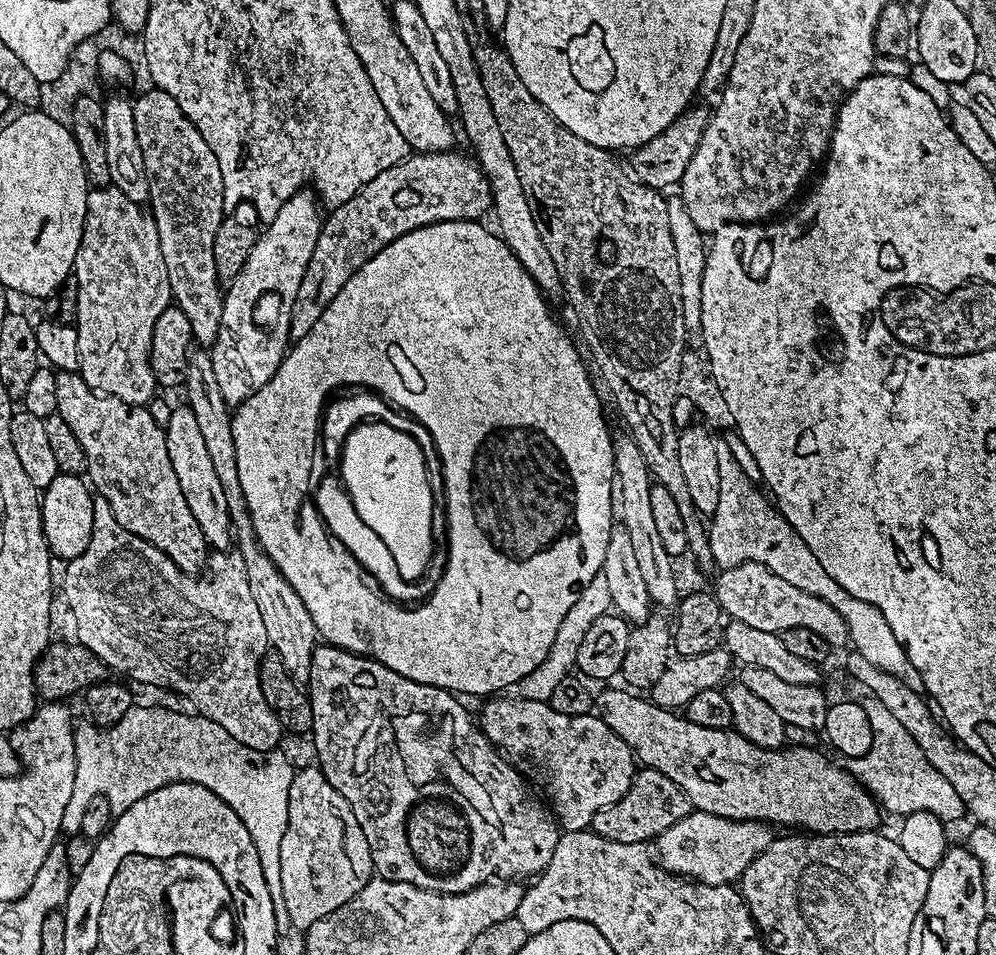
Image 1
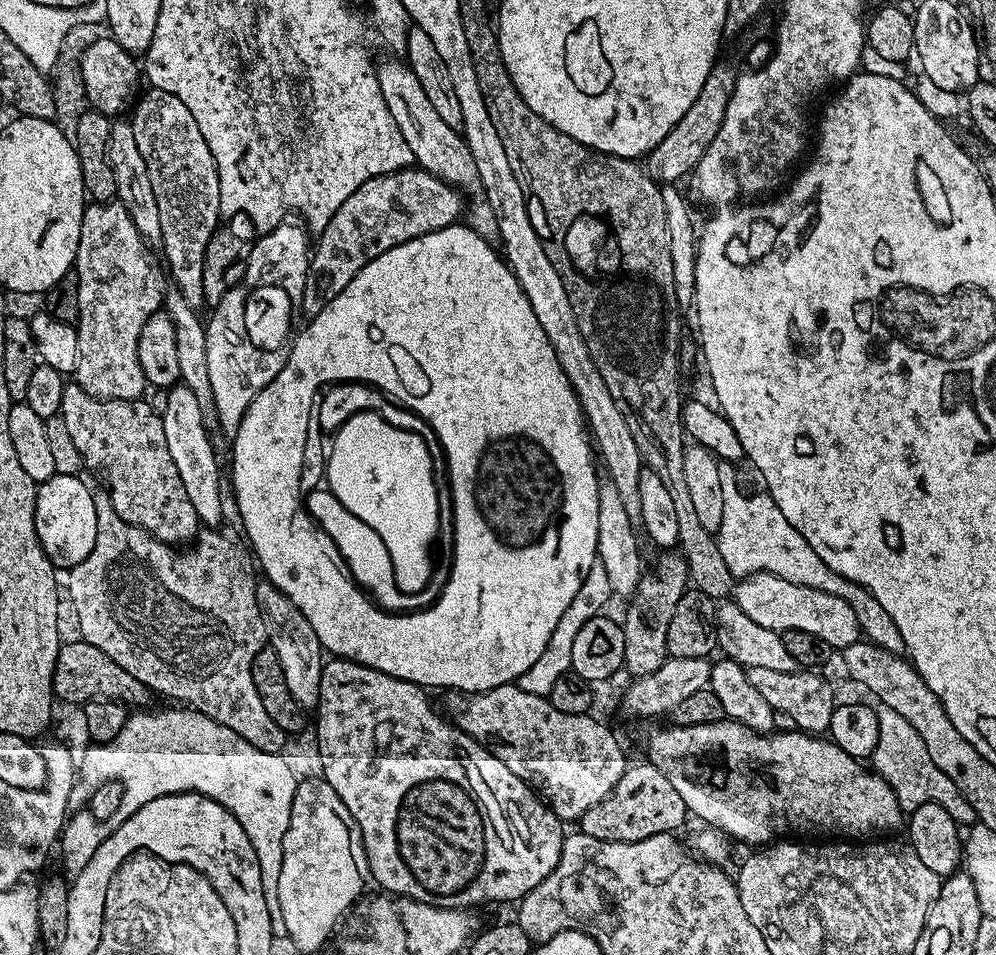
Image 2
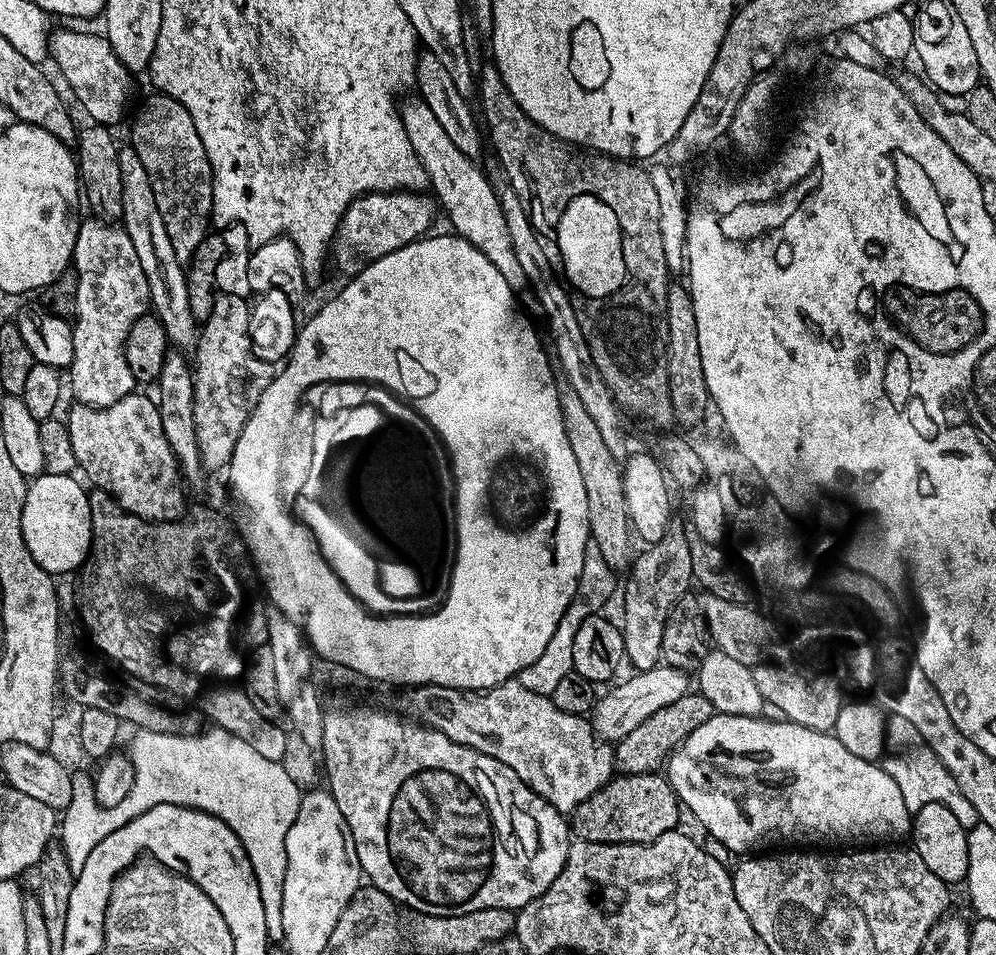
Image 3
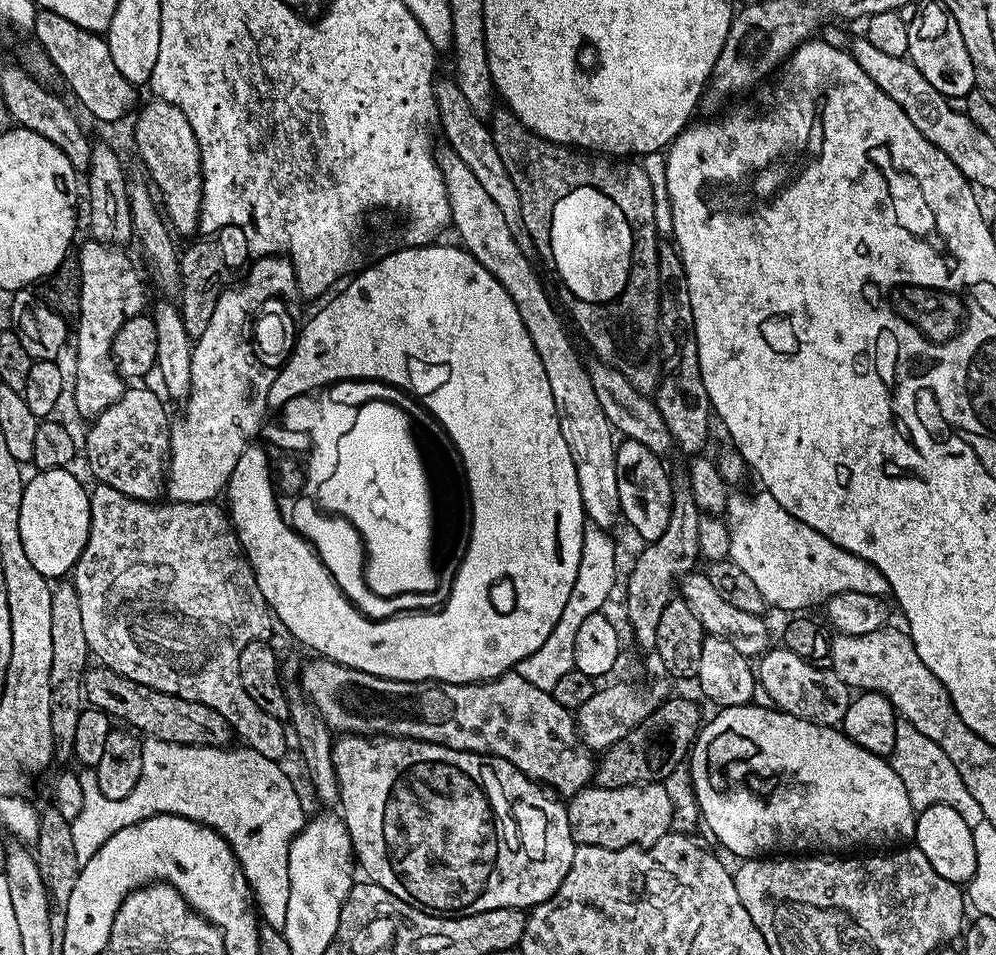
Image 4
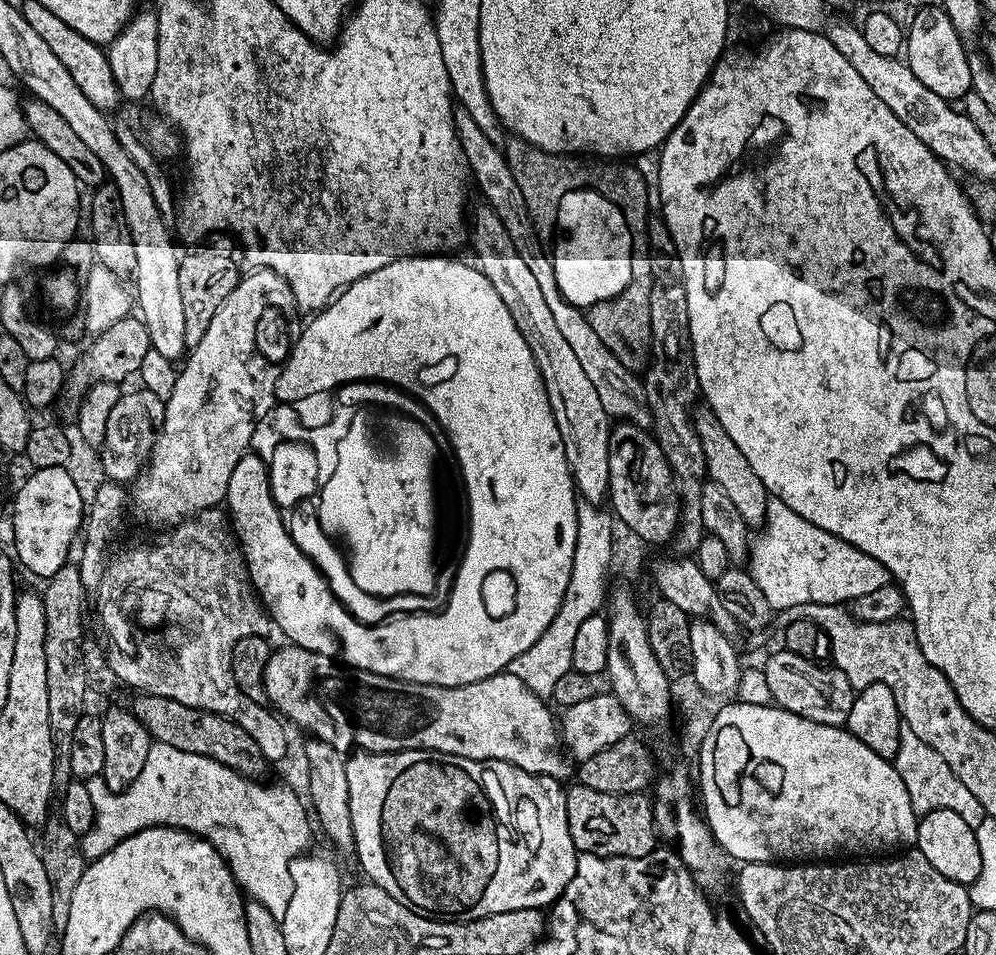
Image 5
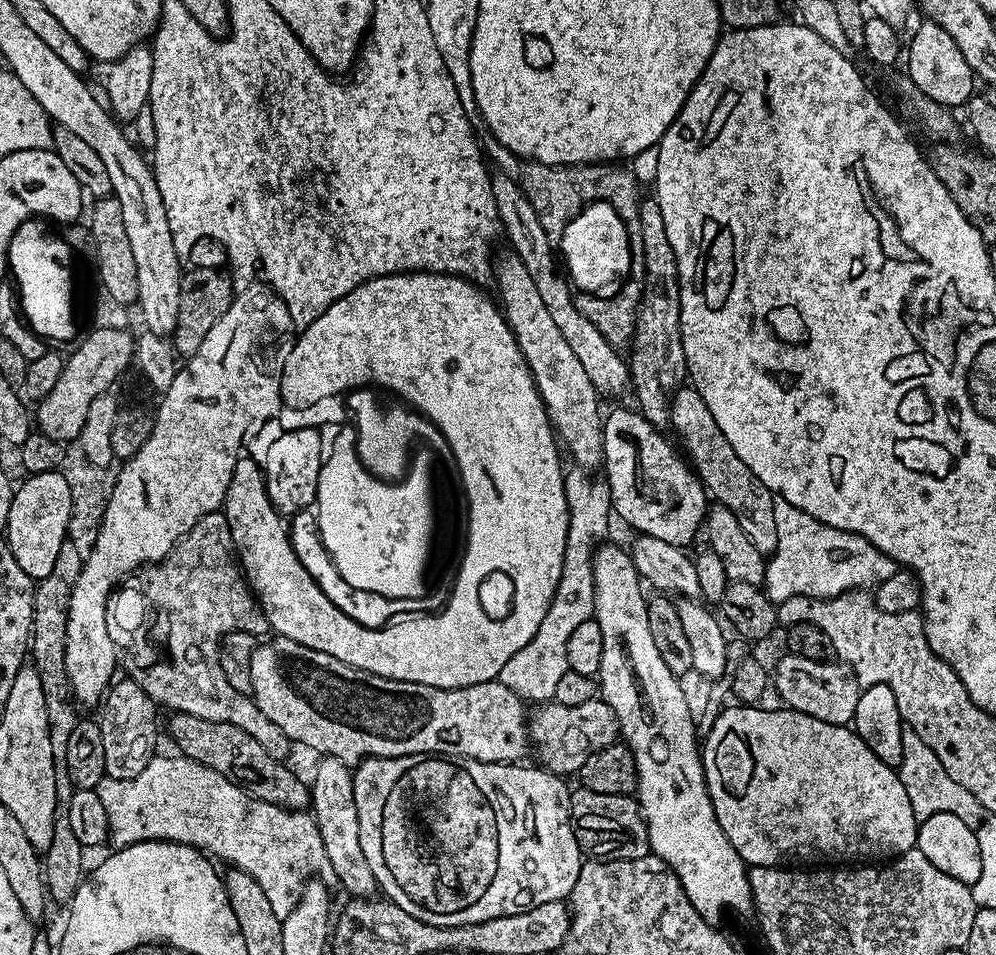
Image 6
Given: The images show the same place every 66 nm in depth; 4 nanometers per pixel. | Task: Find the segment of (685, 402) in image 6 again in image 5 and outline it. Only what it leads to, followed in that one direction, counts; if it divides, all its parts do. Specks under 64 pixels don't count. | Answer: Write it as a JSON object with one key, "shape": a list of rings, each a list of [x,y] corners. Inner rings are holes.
{"shape":[[[697,407],[694,419],[696,433],[702,442],[702,454],[706,458],[707,479],[718,482],[718,486],[722,486],[722,490],[726,490],[726,495],[734,501],[738,514],[742,514],[742,518],[749,526],[763,525],[770,503],[766,486],[760,481],[758,474],[754,474],[750,462],[746,462],[742,450],[738,450],[738,446],[734,446],[734,438],[730,438],[730,434],[726,434],[726,430],[722,430],[722,422],[718,422],[718,418],[713,414],[711,408]]]}

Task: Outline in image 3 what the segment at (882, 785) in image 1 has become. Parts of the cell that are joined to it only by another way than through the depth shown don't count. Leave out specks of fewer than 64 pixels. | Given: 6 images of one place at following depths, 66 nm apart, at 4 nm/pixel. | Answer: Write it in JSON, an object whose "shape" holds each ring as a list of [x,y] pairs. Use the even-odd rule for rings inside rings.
{"shape":[[[888,716],[888,743],[886,745],[886,755],[882,760],[882,767],[894,782],[898,782],[898,790],[902,790],[902,798],[906,798],[906,806],[913,814],[922,806],[930,802],[938,802],[958,818],[958,822],[965,830],[971,830],[973,826],[980,823],[978,810],[970,806],[970,798],[958,790],[958,782],[942,766],[940,759],[930,750],[930,746],[922,738],[918,726],[913,726],[911,722],[906,722],[906,718],[901,716]]]}

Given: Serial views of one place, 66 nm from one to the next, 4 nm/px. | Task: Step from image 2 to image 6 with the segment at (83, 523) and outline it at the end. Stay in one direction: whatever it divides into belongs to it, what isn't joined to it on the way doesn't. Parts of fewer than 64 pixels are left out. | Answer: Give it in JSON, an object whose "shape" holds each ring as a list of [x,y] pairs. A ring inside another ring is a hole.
{"shape":[[[63,471],[29,475],[24,482],[21,488],[19,485],[12,493],[6,539],[8,549],[14,554],[18,566],[22,566],[22,570],[31,580],[39,582],[46,578],[46,574],[50,574],[50,570],[54,570],[54,562],[58,562],[58,550],[62,550],[62,542],[68,534],[67,523],[70,522],[73,488]]]}

